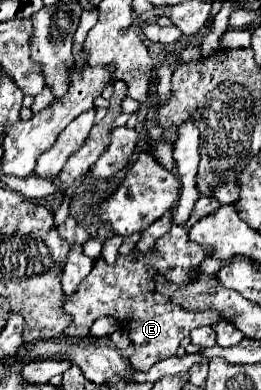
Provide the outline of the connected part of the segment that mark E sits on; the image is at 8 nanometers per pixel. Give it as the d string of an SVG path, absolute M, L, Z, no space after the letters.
M189 118L177 128L177 138L173 144L173 160L181 178L181 196L175 208L175 222L171 230L157 240L149 252L131 250L129 254L117 254L115 264L107 264L103 258L95 258L91 274L79 284L73 296L63 300L63 312L71 316L71 322L63 330L65 338L77 340L89 334L91 324L99 316L113 316L129 334L135 352L129 356L129 364L145 372L159 360L175 356L179 342L189 336L193 328L213 326L223 320L219 312L189 312L175 304L169 296L155 292L155 278L163 276L171 284L191 284L195 282L195 272L201 268L201 262L211 256L211 250L201 248L197 242L189 240L189 230L185 222L189 220L193 206L197 202L199 186L195 182L199 166L199 128Z

